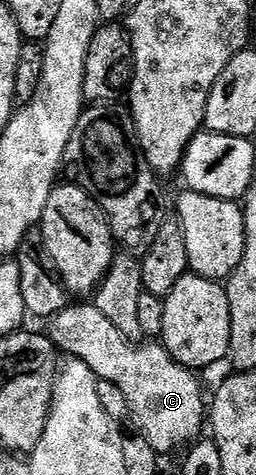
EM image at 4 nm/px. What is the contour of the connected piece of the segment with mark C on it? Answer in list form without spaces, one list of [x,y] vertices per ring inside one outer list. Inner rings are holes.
[[[74,302],[48,320],[47,334],[53,346],[58,352],[86,363],[97,374],[102,384],[113,383],[114,389],[125,398],[125,403],[129,406],[142,437],[145,438],[144,442],[151,449],[155,449],[158,456],[165,457],[172,451],[180,452],[188,448],[202,434],[201,426],[206,426],[207,423],[207,399],[206,396],[205,399],[201,396],[198,376],[189,368],[180,367],[160,342],[145,341],[138,345],[134,340],[123,337],[123,333],[119,333],[119,329],[115,329],[115,325],[111,325],[111,321],[103,317],[103,313],[99,313],[96,305],[89,304],[88,307],[85,303],[88,302]]]

